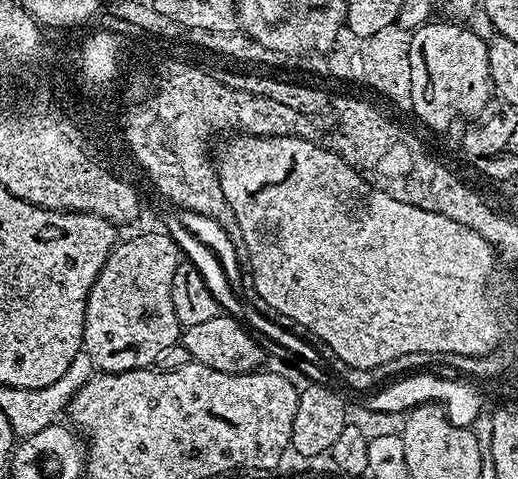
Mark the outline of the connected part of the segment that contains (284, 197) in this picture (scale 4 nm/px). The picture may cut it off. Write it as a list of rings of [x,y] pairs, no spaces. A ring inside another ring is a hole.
[[[237,135],[221,149],[221,165],[216,166],[216,176],[223,189],[227,203],[239,221],[243,231],[243,240],[247,243],[251,257],[251,271],[254,275],[255,291],[270,304],[272,312],[280,315],[293,325],[303,324],[315,335],[327,341],[331,351],[335,351],[344,363],[355,368],[379,367],[399,355],[412,352],[439,351],[454,352],[463,356],[483,356],[489,353],[500,341],[500,323],[498,310],[493,310],[488,279],[494,276],[493,257],[495,250],[479,231],[447,219],[435,211],[423,211],[423,207],[411,207],[411,203],[399,203],[371,183],[367,183],[348,165],[338,153],[316,141],[289,137],[259,137]]]

